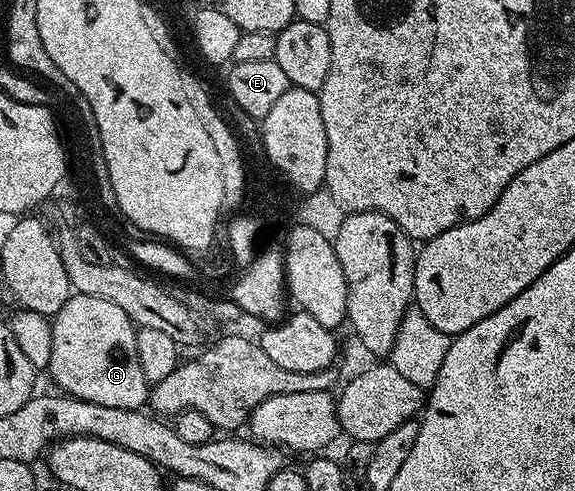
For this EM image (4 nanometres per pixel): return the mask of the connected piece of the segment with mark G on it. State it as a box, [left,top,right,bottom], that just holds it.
[46,294,150,411]

